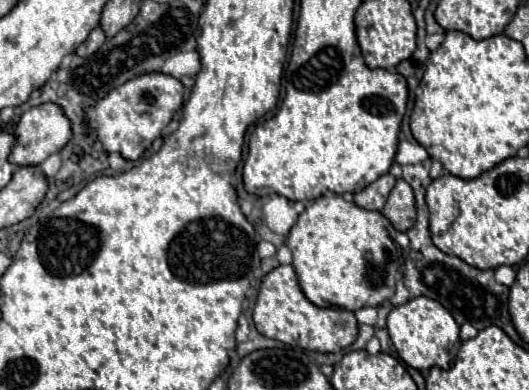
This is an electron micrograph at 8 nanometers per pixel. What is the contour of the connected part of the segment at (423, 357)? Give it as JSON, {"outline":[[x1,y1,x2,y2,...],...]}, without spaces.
{"outline":[[419,296,391,310,387,316,389,336,401,360,417,370,429,370,433,366,449,368,451,366,451,346,459,340,459,326,451,312,441,306,437,300]]}

